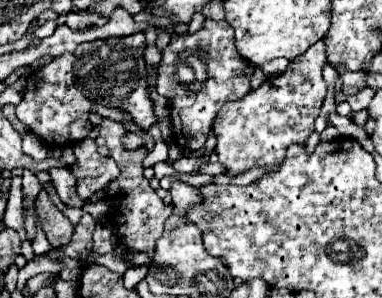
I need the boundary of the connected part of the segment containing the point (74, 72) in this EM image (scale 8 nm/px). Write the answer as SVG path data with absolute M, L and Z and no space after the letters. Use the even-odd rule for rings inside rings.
M136 33L130 37L82 43L74 53L54 57L46 67L28 75L24 97L16 105L16 117L48 145L70 145L88 137L93 129L88 117L90 107L98 103L122 107L140 129L148 131L158 123L158 117L154 115L154 103L148 95L144 45L144 33Z

